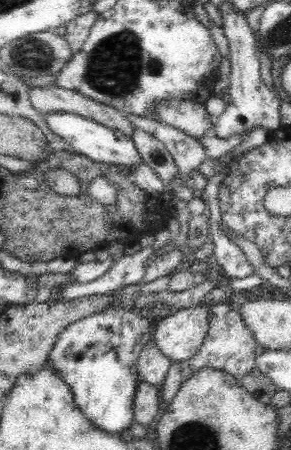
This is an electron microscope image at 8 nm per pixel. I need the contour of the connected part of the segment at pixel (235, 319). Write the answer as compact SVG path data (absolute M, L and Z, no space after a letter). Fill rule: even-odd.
M240 293L234 295L233 298L226 298L220 303L209 303L209 321L208 332L202 340L202 346L198 348L196 354L187 361L173 362L169 368L168 374L163 382L161 400L169 405L175 394L180 388L180 384L186 382L186 379L192 378L192 375L200 369L214 369L214 371L222 371L230 374L234 379L242 380L250 371L252 371L257 362L258 357L255 355L256 347L258 346L256 337L251 330L245 325L240 306L244 304L247 298ZM237 303L239 308L234 310L233 304Z

